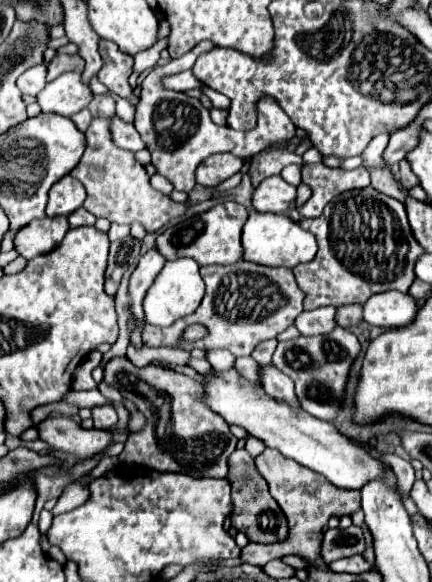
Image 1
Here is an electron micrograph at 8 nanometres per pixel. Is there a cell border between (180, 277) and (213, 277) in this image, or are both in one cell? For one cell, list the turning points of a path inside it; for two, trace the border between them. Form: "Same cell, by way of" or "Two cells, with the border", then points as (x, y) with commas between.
Two cells, with the border (144, 323), (157, 325), (158, 327), (169, 327), (174, 321), (191, 315), (200, 306), (205, 295), (205, 283), (200, 275), (199, 266)

